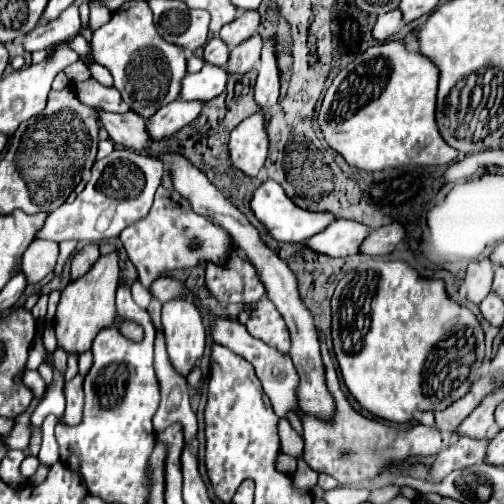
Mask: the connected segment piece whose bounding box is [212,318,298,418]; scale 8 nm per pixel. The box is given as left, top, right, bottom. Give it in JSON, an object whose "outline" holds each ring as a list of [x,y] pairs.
{"outline":[[[212,318],[212,338],[214,338],[214,342],[230,348],[234,354],[242,356],[244,360],[248,360],[254,366],[256,376],[264,384],[264,392],[268,394],[276,416],[284,418],[288,410],[298,410],[298,400],[296,400],[296,394],[294,394],[294,390],[298,386],[298,374],[294,372],[294,366],[292,366],[292,360],[290,360],[288,354],[276,352],[274,348],[270,348],[264,342],[250,336],[244,324],[232,322],[228,318]]]}

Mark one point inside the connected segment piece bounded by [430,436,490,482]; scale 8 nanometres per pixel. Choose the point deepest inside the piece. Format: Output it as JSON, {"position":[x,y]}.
{"position":[464,452]}

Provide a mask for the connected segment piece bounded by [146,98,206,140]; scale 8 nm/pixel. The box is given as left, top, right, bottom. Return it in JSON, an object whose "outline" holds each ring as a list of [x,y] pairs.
{"outline":[[[182,98],[166,104],[166,108],[156,112],[150,118],[150,122],[146,124],[150,138],[160,140],[160,138],[166,138],[166,136],[178,132],[182,126],[190,124],[192,120],[196,120],[200,116],[204,104],[206,102],[200,102],[200,100],[188,102],[188,100],[182,100]]]}

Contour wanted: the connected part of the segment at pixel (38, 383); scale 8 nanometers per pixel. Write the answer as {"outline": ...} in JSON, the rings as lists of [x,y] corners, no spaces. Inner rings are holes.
{"outline":[[[28,370],[28,372],[24,374],[24,384],[34,392],[36,398],[42,396],[44,390],[46,390],[46,382],[44,382],[44,378],[40,376],[38,370]]]}

